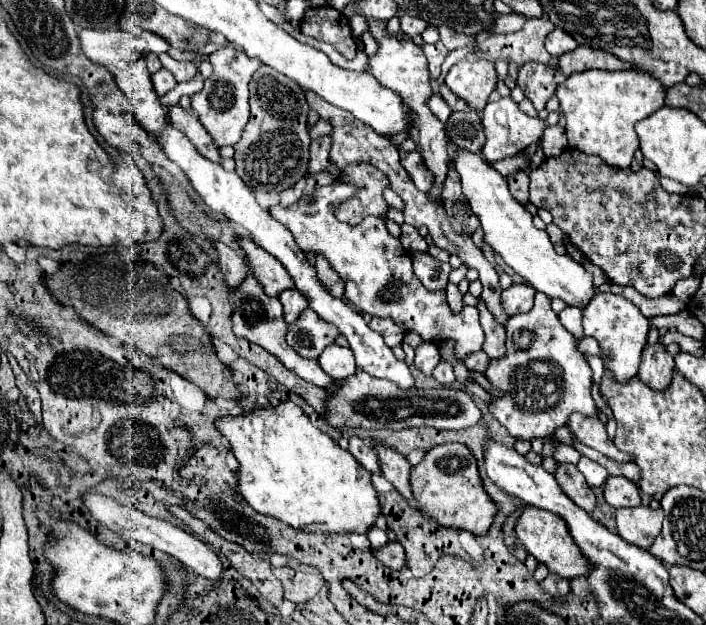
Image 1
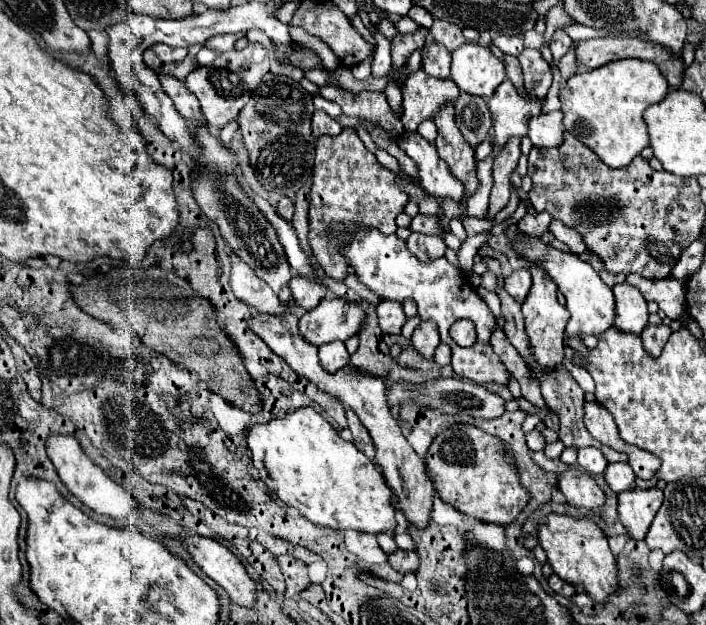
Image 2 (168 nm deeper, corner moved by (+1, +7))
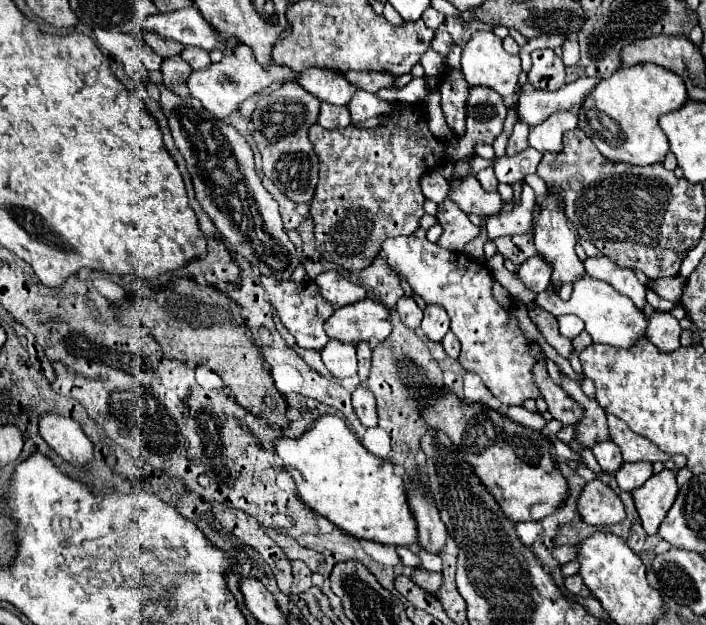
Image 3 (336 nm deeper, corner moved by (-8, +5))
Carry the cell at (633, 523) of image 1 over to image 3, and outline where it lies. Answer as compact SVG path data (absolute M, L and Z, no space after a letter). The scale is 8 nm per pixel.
M662 470L660 474L654 474L640 488L632 490L634 504L646 534L658 532L658 526L662 524L664 516L674 504L676 492L678 492L676 476L670 470Z

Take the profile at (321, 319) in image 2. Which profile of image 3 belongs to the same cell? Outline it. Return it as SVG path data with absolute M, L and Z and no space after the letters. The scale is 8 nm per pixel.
M370 298L336 308L332 318L324 322L324 330L330 338L342 342L370 342L376 338L382 342L390 334L390 316L386 308Z

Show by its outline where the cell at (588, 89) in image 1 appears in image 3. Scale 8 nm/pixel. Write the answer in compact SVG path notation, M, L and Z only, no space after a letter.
M652 64L620 68L612 76L602 78L588 98L584 98L584 106L578 112L578 128L592 138L608 160L648 166L662 162L668 154L668 138L658 128L658 116L680 108L686 100L684 82L672 70Z

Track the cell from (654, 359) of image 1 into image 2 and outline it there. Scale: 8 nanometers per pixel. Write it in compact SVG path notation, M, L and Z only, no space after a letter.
M647 324L641 332L641 338L643 338L643 346L645 350L651 354L651 356L659 356L659 352L663 350L665 342L669 340L671 336L671 328L665 326L665 324L659 324L659 326L653 326L653 324Z

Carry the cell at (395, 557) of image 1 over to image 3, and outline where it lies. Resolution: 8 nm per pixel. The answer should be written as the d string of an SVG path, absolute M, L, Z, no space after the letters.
M412 568L412 582L416 582L422 590L436 594L436 590L442 584L442 574L440 572L430 572L426 568Z

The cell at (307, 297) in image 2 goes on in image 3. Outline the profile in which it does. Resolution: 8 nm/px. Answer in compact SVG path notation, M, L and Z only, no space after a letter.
M330 270L330 272L316 276L314 282L318 286L318 294L322 298L326 298L328 302L334 302L336 308L366 298L366 290L362 286L348 282L348 278L336 270Z

